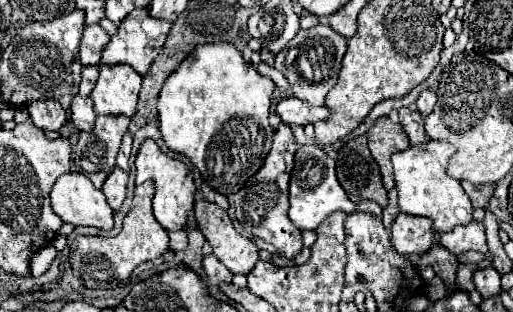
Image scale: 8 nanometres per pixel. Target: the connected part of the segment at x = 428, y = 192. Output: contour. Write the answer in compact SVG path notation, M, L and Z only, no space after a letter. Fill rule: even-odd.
M428 140L428 144L412 144L404 152L396 152L392 156L394 164L394 182L398 190L398 206L406 214L426 216L432 220L434 232L450 232L456 224L472 222L472 204L460 182L448 176L446 164L456 148L448 142Z

